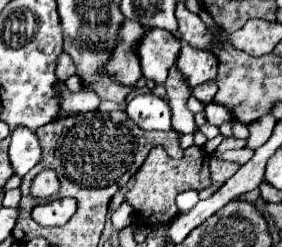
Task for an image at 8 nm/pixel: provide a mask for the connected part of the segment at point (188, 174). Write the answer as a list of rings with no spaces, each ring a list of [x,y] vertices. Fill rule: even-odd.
[[[191,146],[185,150],[185,156],[181,160],[171,160],[163,148],[153,148],[149,156],[145,158],[143,166],[139,168],[135,176],[135,184],[125,194],[125,204],[133,206],[137,222],[145,226],[155,224],[167,224],[173,220],[173,216],[179,212],[175,206],[175,196],[185,190],[203,190],[211,184],[209,180],[209,162],[205,150],[199,146]]]

